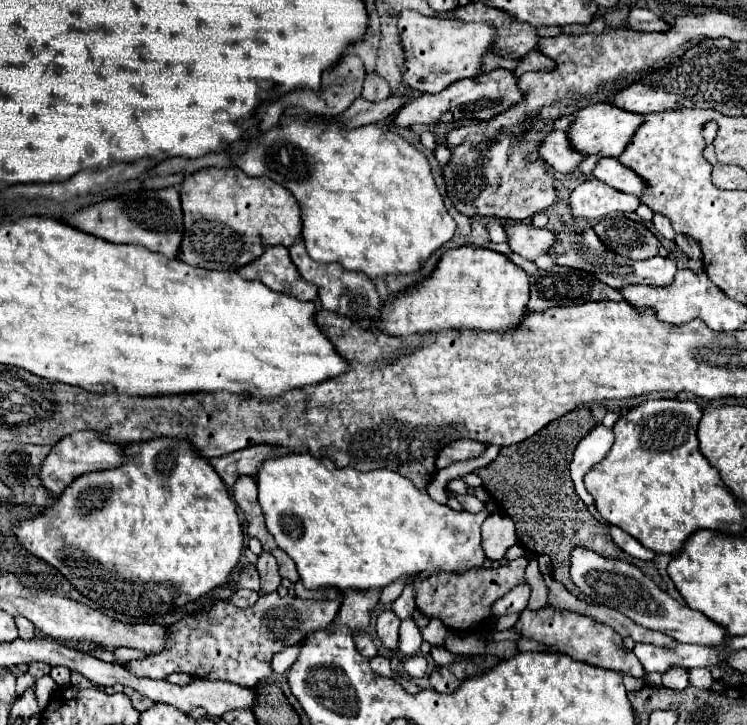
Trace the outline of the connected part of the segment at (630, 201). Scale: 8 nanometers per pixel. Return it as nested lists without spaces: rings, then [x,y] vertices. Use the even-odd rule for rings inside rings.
[[[597,178],[581,182],[569,196],[569,214],[573,218],[597,220],[615,212],[635,212],[641,200],[633,194],[615,190]]]

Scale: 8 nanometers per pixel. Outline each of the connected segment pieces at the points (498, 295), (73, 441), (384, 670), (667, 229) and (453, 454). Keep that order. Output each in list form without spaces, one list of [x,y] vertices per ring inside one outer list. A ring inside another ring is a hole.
[[[489,248],[447,250],[435,272],[413,290],[389,300],[379,314],[379,328],[393,336],[411,336],[441,330],[473,330],[509,334],[529,314],[529,274],[507,256]]]
[[[85,430],[85,432],[73,432],[67,438],[63,438],[59,444],[53,446],[53,450],[49,452],[49,456],[43,460],[41,466],[41,480],[43,486],[49,488],[55,496],[61,496],[63,490],[79,476],[89,474],[89,472],[99,472],[99,470],[111,470],[117,468],[121,464],[127,462],[127,454],[125,448],[111,444],[109,440],[105,440],[101,434],[95,434],[93,430]]]
[[[373,656],[373,658],[369,658],[369,664],[371,664],[373,672],[377,672],[379,676],[393,676],[389,658],[385,658],[385,656]]]
[[[653,214],[653,226],[657,228],[657,232],[661,232],[667,240],[673,240],[673,236],[675,236],[675,232],[673,232],[673,228],[671,228],[671,222],[669,222],[669,218],[665,218],[663,214]]]
[[[455,440],[449,446],[445,446],[445,450],[441,450],[435,466],[437,466],[437,470],[441,470],[459,460],[479,458],[479,454],[483,454],[483,450],[487,450],[487,444],[481,444],[475,440]]]

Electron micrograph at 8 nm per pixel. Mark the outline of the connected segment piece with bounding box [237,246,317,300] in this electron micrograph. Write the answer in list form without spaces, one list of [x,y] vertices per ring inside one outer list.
[[[283,246],[267,248],[255,262],[249,262],[237,272],[241,278],[259,280],[275,292],[289,294],[299,300],[317,300],[317,288],[299,276],[289,258],[289,250]]]

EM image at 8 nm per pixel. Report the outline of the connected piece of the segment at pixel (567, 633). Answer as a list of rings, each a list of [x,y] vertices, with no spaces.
[[[545,606],[539,612],[529,612],[523,610],[519,622],[513,626],[515,632],[519,634],[519,638],[529,638],[529,640],[537,640],[541,644],[545,644],[547,648],[567,654],[575,660],[587,662],[591,666],[599,666],[599,668],[607,668],[607,670],[615,670],[619,674],[631,674],[635,678],[643,678],[645,670],[641,666],[641,662],[635,658],[633,650],[623,648],[621,644],[621,636],[615,634],[611,628],[603,628],[601,624],[597,624],[593,628],[593,620],[575,612],[567,612],[567,610],[557,610],[553,606]]]

